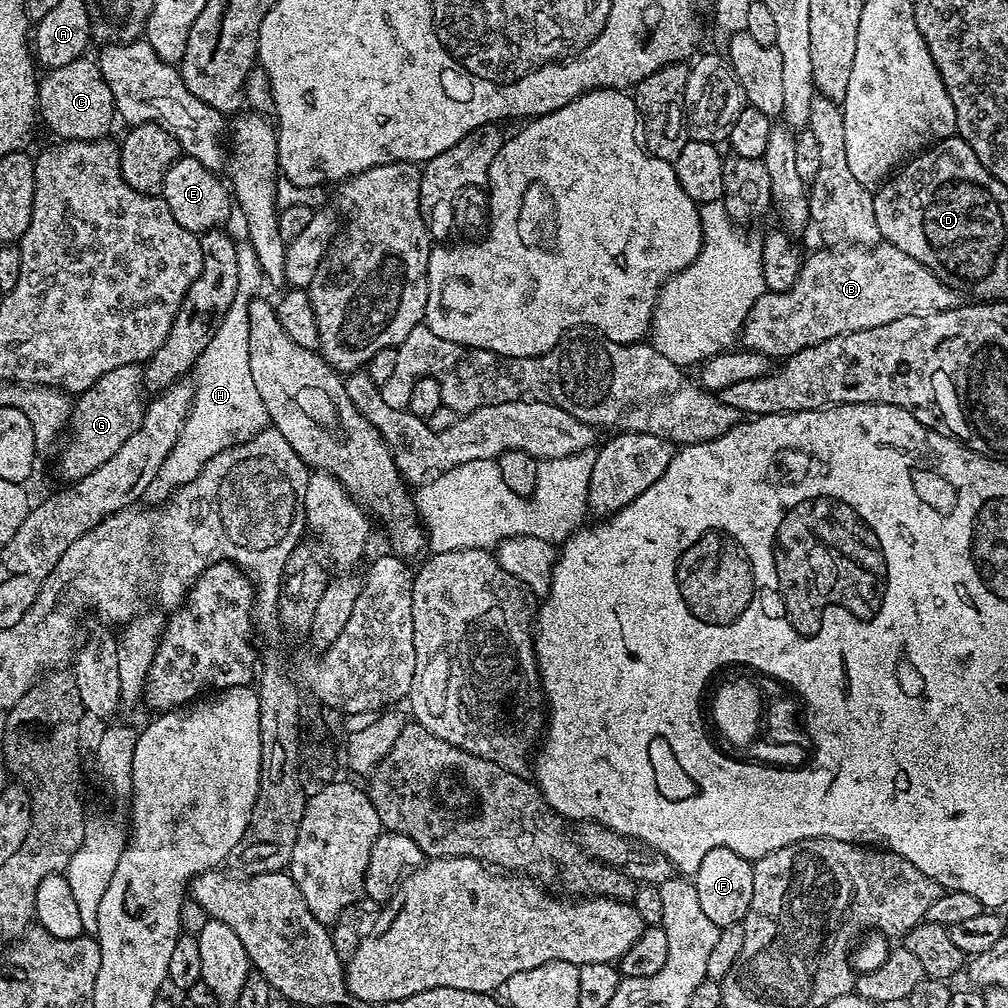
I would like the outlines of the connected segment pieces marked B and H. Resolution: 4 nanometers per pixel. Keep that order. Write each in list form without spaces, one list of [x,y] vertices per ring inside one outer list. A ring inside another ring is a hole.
[[[876,242],[871,246],[836,246],[831,250],[824,250],[828,252],[812,252],[803,257],[802,263],[800,265],[800,273],[798,274],[798,282],[794,282],[794,286],[790,286],[790,290],[786,290],[785,292],[769,292],[765,291],[764,296],[762,298],[758,298],[758,302],[754,302],[754,306],[750,310],[750,314],[746,318],[746,322],[744,323],[744,331],[742,333],[742,344],[744,340],[743,347],[745,349],[751,350],[753,352],[761,352],[762,354],[766,354],[767,356],[771,356],[773,358],[787,358],[793,356],[794,354],[798,354],[798,350],[806,350],[806,346],[814,346],[818,342],[826,342],[830,338],[838,338],[842,334],[846,334],[847,332],[857,332],[858,330],[870,330],[874,326],[886,326],[886,322],[898,322],[898,318],[906,318],[907,316],[921,316],[922,314],[934,314],[935,312],[945,312],[946,310],[950,310],[951,308],[959,308],[962,303],[961,293],[955,292],[953,288],[950,286],[946,286],[939,280],[935,274],[933,274],[930,270],[926,270],[926,266],[922,266],[922,262],[914,262],[914,258],[910,258],[910,254],[905,254],[902,250],[898,250],[898,246],[894,246],[893,244],[887,242]]]
[[[239,241],[236,249],[238,250],[238,290],[235,292],[234,302],[230,306],[230,310],[226,310],[222,322],[216,327],[206,346],[206,350],[202,350],[202,354],[198,358],[194,369],[196,380],[194,379],[192,405],[188,411],[188,417],[178,434],[178,442],[174,442],[174,450],[170,450],[170,454],[162,462],[160,472],[150,482],[146,493],[147,499],[152,499],[149,501],[163,502],[167,500],[175,489],[193,480],[204,469],[206,462],[210,462],[210,458],[214,458],[214,454],[252,439],[269,423],[268,411],[266,406],[262,406],[262,397],[258,394],[258,386],[254,386],[254,377],[250,375],[250,314],[248,313],[248,305],[255,299],[261,286],[265,285],[266,277],[251,241]]]

